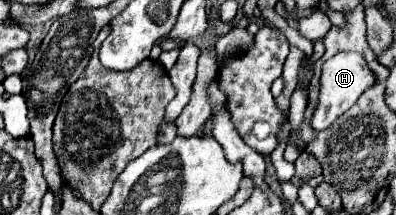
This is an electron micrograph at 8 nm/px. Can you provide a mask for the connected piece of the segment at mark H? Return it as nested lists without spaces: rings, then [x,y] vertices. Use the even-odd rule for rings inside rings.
[[[338,53],[332,59],[328,59],[322,67],[322,77],[320,77],[320,99],[318,99],[318,107],[310,119],[310,125],[316,131],[326,129],[328,125],[332,125],[332,121],[336,117],[340,117],[340,113],[348,111],[360,93],[364,93],[364,89],[368,89],[368,85],[374,81],[372,71],[368,69],[364,57],[360,57],[358,53]]]

